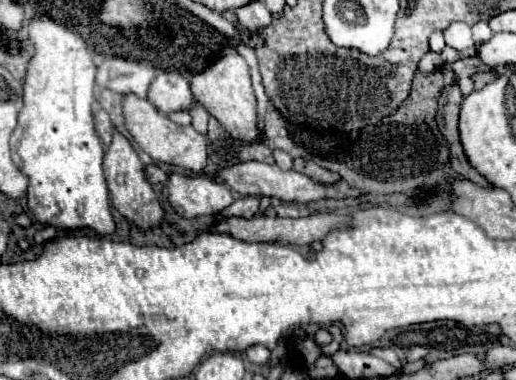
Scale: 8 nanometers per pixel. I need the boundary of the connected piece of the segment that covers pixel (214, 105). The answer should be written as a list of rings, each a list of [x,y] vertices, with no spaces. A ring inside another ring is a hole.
[[[227,46],[217,62],[201,74],[193,74],[189,80],[197,102],[201,102],[201,106],[205,106],[205,110],[215,116],[233,138],[243,142],[261,142],[263,132],[257,128],[257,98],[251,86],[249,66],[233,46]]]

